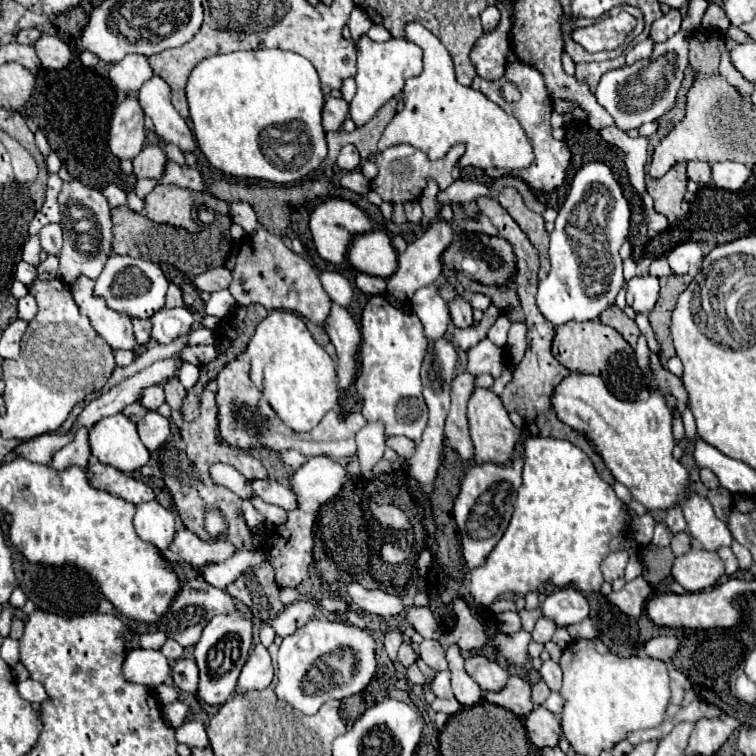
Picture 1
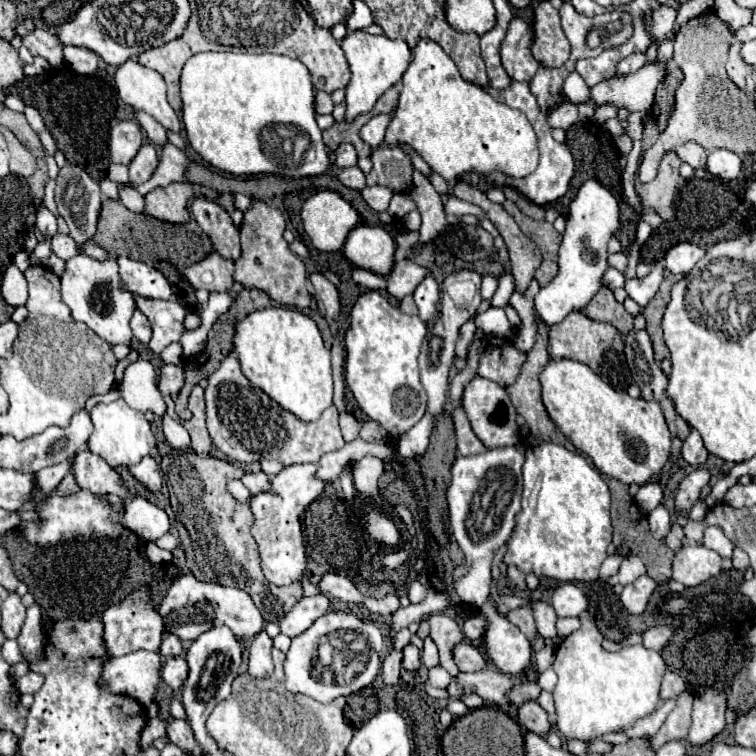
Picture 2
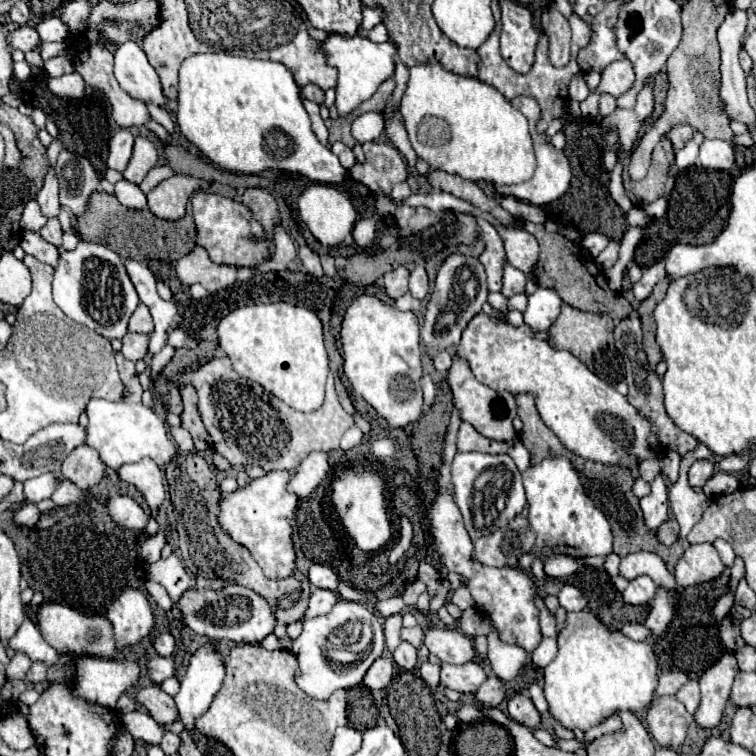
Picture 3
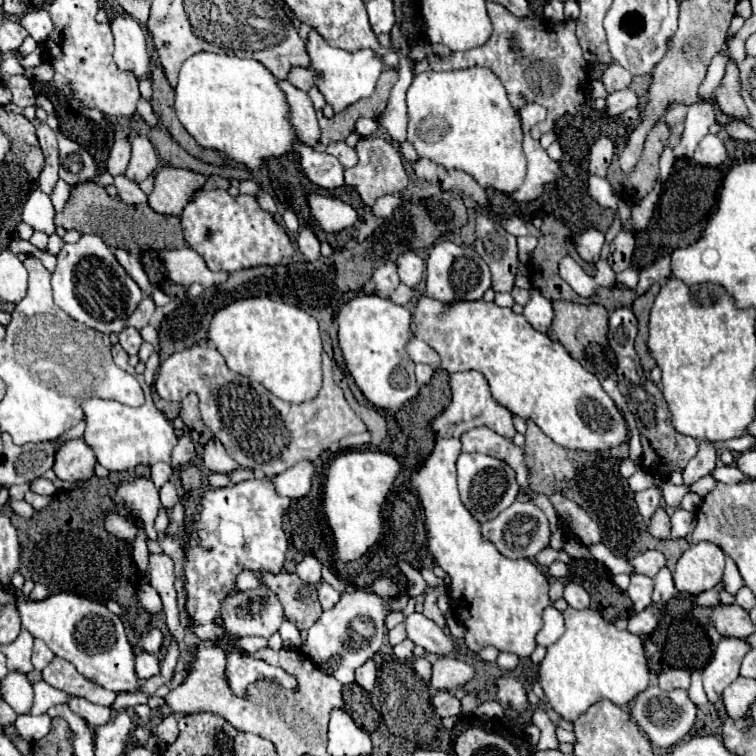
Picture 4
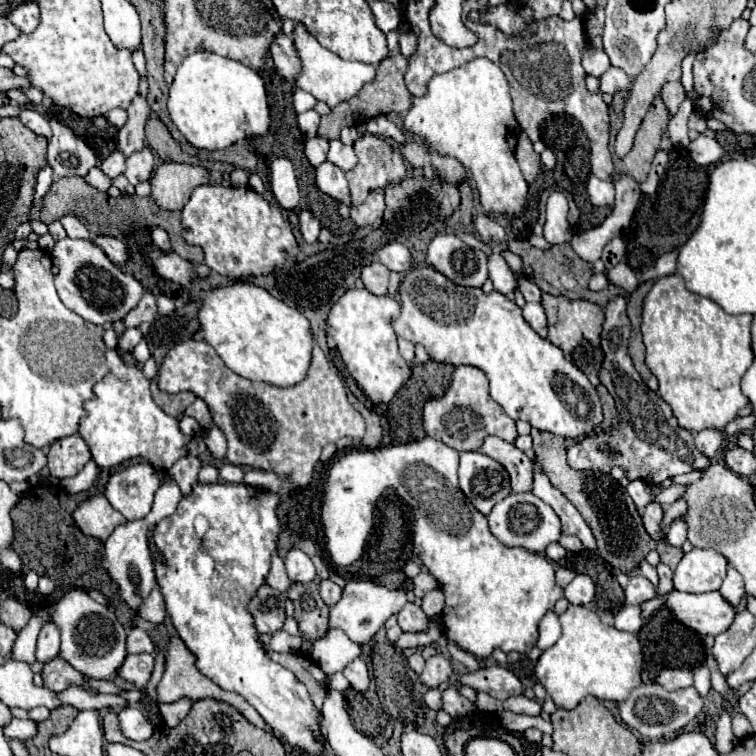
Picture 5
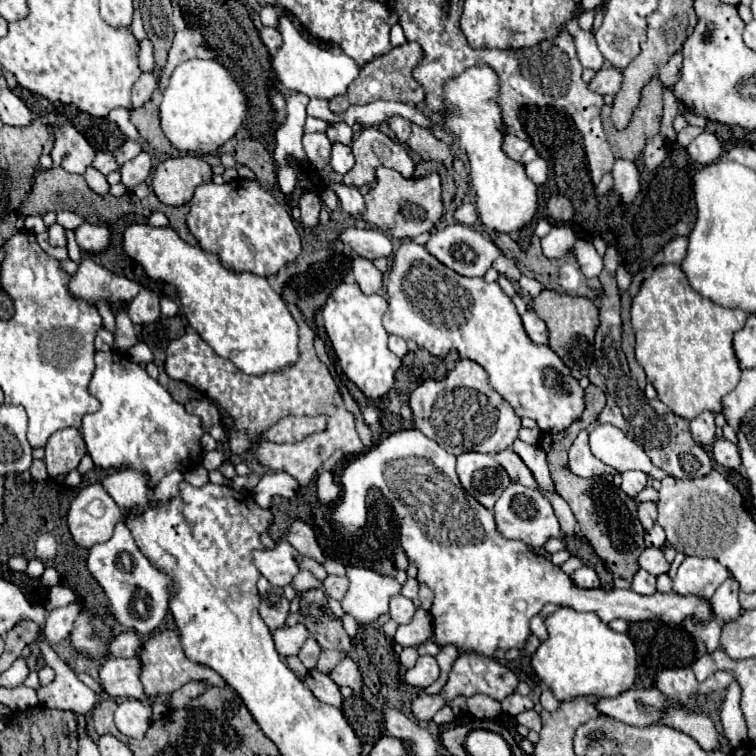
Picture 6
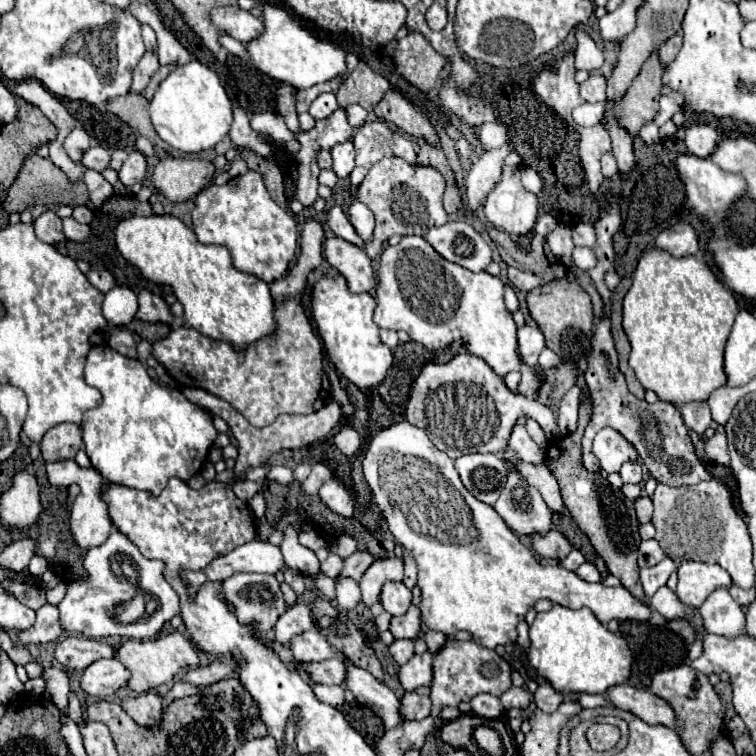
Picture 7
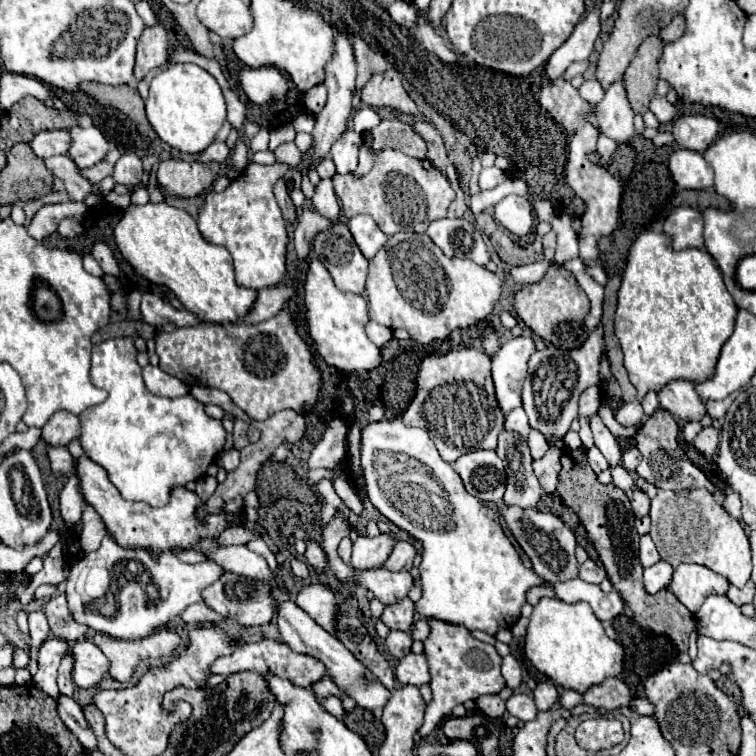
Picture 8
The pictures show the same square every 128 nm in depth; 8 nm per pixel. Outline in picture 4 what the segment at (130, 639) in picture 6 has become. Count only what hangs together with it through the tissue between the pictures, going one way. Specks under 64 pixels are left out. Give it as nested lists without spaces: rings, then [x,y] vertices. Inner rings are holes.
[[[154,628],[150,634],[146,634],[146,636],[142,636],[142,638],[140,638],[138,646],[140,646],[142,650],[150,652],[150,654],[160,654],[160,650],[162,650],[162,640],[164,640],[162,630]]]

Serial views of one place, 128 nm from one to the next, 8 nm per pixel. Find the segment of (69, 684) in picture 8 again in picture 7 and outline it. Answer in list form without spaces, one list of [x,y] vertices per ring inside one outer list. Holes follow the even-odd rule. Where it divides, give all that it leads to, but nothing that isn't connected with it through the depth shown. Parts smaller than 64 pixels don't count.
[[[70,694],[70,718],[74,720],[74,724],[80,728],[80,724],[84,722],[82,718],[82,708],[80,708],[80,702],[76,698],[76,694]]]

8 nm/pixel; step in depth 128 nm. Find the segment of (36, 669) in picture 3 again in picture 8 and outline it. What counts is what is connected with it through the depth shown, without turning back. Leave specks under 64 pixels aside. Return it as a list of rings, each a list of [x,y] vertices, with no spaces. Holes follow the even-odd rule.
[[[106,536],[98,550],[86,554],[70,568],[66,578],[66,600],[70,616],[78,624],[112,638],[140,640],[178,618],[190,604],[202,602],[202,590],[224,574],[226,570],[220,568],[220,564],[214,560],[206,560],[202,564],[184,564],[172,552],[164,552],[154,560],[150,552],[126,550],[118,546],[112,536]],[[150,584],[158,590],[156,600],[150,600],[146,594],[146,586]],[[110,594],[118,604],[118,610],[112,618],[102,616],[98,610],[98,602]]]

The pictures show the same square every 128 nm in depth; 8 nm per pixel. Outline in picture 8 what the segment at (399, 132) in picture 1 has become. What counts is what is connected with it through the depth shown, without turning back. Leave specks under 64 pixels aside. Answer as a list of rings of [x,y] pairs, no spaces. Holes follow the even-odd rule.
[[[506,196],[494,206],[494,220],[512,234],[524,236],[534,224],[532,204],[528,198],[522,196]]]

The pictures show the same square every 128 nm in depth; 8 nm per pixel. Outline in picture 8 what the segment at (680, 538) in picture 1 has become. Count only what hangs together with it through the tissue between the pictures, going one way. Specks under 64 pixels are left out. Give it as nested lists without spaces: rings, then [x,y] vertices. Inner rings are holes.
[[[634,490],[630,496],[632,496],[630,504],[632,504],[634,514],[636,516],[648,516],[648,512],[650,512],[650,498],[642,490]]]

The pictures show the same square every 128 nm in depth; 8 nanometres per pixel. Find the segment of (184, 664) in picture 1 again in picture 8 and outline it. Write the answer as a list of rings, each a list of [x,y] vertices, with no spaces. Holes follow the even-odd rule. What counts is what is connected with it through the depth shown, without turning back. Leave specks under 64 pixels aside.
[[[86,638],[76,640],[74,642],[74,670],[72,670],[72,678],[76,686],[92,690],[106,676],[108,676],[108,658],[102,654],[102,650]]]

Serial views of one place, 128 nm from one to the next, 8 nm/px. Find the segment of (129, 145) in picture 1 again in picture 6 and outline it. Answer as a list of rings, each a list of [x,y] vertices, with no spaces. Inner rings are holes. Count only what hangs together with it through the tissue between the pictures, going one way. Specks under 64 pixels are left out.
[[[98,152],[92,166],[96,170],[100,170],[102,174],[110,174],[110,172],[118,170],[118,164],[116,164],[116,160],[114,160],[114,156],[110,152]]]

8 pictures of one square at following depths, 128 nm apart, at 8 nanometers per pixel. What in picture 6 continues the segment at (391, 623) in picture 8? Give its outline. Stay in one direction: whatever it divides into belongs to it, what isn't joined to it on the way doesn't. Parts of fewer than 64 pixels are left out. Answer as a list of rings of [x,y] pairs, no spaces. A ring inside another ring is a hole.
[[[418,608],[416,616],[412,618],[410,624],[398,626],[394,642],[400,644],[402,648],[406,648],[406,646],[416,648],[416,646],[424,644],[430,636],[432,636],[432,616],[430,616],[430,612]]]

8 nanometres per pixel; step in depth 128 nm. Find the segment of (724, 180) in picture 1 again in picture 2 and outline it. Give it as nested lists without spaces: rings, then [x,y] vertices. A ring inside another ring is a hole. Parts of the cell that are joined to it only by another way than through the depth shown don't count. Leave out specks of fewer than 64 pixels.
[[[714,150],[708,152],[708,172],[722,180],[734,182],[740,178],[742,160],[730,150]]]

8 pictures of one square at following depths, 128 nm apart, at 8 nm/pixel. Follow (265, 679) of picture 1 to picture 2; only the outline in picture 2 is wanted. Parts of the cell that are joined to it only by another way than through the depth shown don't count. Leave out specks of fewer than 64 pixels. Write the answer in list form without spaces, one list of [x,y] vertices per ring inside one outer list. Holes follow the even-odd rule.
[[[264,630],[252,638],[248,648],[248,666],[246,666],[248,674],[258,678],[266,678],[272,674],[274,664],[272,664],[270,648],[272,648],[272,638]]]

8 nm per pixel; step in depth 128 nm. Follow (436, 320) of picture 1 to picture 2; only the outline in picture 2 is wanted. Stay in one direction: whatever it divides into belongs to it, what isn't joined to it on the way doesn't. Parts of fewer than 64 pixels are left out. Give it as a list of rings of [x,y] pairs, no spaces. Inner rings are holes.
[[[426,276],[418,284],[418,288],[414,292],[414,302],[418,306],[420,320],[424,320],[426,324],[434,322],[436,316],[440,316],[440,310],[438,310],[438,304],[440,304],[440,286],[438,286],[438,282],[432,276]]]

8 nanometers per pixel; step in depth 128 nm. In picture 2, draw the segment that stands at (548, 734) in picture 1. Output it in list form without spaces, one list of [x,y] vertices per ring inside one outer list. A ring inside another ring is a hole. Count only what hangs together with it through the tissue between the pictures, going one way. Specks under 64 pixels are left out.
[[[526,702],[522,706],[518,706],[518,722],[520,726],[524,726],[528,732],[536,732],[538,736],[546,736],[552,728],[546,710],[538,704],[538,702]]]

